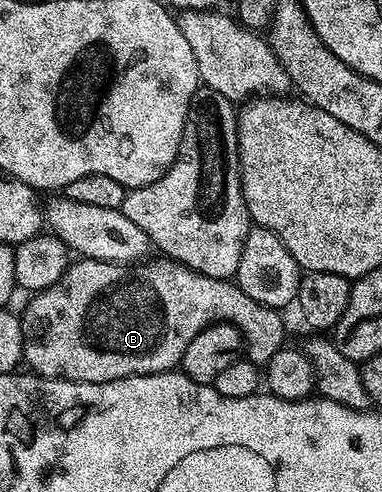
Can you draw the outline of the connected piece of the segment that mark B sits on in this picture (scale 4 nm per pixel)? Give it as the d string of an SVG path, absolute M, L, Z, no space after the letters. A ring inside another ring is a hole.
M80 258L73 261L66 268L58 281L50 284L50 288L37 290L31 295L32 298L25 304L24 310L20 314L22 324L22 336L24 337L23 361L28 362L27 369L31 373L39 374L42 378L61 378L71 382L113 382L119 378L132 378L135 374L166 374L175 371L183 363L186 344L198 336L206 327L213 326L216 322L228 322L231 326L237 326L244 337L246 347L246 357L249 362L253 362L261 368L267 367L268 362L276 352L284 349L286 339L284 339L284 318L279 309L275 306L258 304L258 300L250 300L246 292L237 286L235 281L222 278L211 278L202 276L197 270L192 270L189 266L181 266L179 262L171 260L161 261L161 266L144 266L148 264L121 264L119 262L103 262L93 258Z

